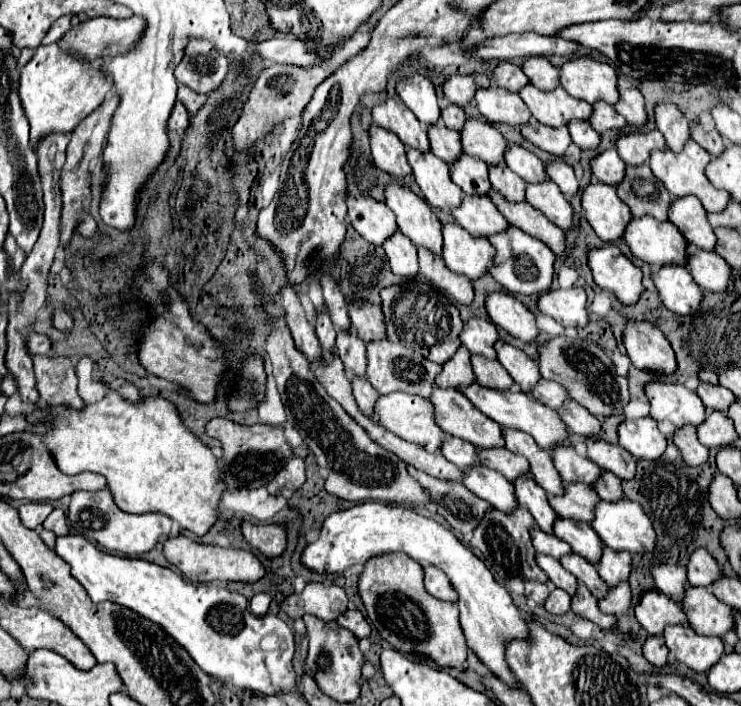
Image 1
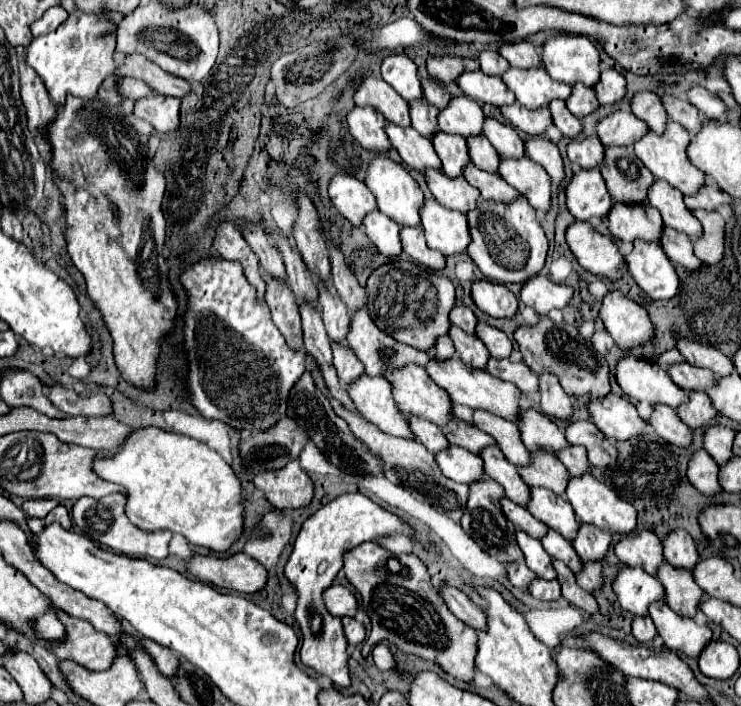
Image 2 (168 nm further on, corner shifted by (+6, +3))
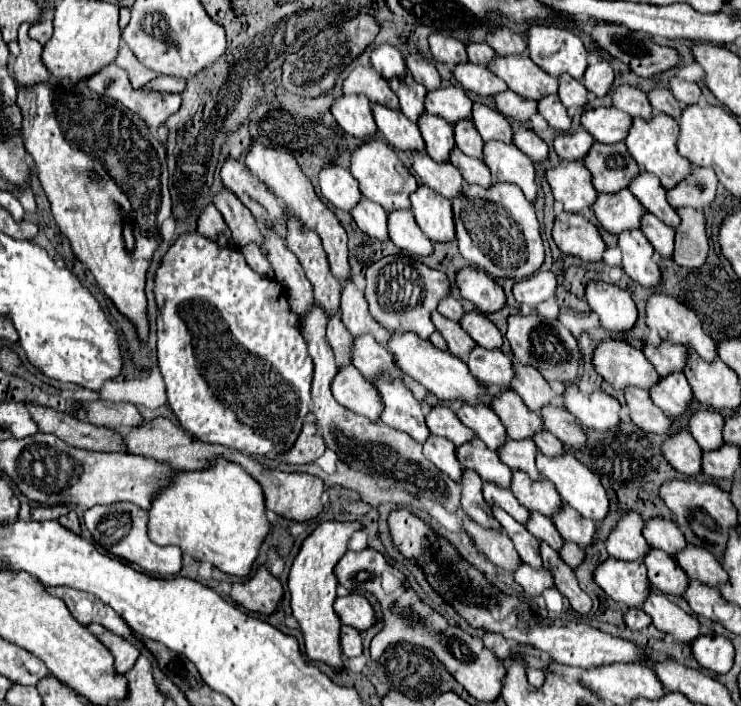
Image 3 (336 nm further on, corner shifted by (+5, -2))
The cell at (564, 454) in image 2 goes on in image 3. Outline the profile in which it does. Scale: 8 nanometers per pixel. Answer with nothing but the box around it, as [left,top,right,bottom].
[534,430,564,456]

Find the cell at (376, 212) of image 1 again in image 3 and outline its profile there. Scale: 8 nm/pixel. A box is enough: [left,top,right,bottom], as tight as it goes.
[320,166,362,212]

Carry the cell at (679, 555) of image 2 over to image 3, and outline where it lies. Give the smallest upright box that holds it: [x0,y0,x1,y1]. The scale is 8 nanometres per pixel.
[644,518,686,556]

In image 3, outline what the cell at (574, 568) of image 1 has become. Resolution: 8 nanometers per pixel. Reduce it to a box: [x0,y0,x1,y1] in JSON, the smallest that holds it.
[526,512,564,552]

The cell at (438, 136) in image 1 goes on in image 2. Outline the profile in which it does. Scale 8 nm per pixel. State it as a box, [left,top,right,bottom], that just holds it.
[409,97,437,137]

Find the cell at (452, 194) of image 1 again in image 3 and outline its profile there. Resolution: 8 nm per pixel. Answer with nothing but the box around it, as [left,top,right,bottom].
[374,104,426,152]

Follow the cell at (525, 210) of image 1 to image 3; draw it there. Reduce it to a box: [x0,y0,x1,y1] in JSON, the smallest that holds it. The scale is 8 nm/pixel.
[450,148,492,188]

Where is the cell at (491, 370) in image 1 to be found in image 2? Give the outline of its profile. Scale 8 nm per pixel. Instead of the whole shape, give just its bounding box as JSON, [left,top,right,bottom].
[449,325,489,369]

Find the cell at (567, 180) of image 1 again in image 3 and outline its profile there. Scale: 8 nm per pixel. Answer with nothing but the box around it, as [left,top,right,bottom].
[514,126,548,162]

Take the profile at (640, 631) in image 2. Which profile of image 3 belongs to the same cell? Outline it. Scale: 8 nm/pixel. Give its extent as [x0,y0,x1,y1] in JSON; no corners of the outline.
[624,608,652,630]

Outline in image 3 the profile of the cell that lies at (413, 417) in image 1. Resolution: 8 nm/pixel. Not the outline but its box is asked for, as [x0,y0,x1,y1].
[332,366,382,422]

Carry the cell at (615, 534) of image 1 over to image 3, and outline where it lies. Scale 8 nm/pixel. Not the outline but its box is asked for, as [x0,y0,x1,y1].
[536,452,610,520]

